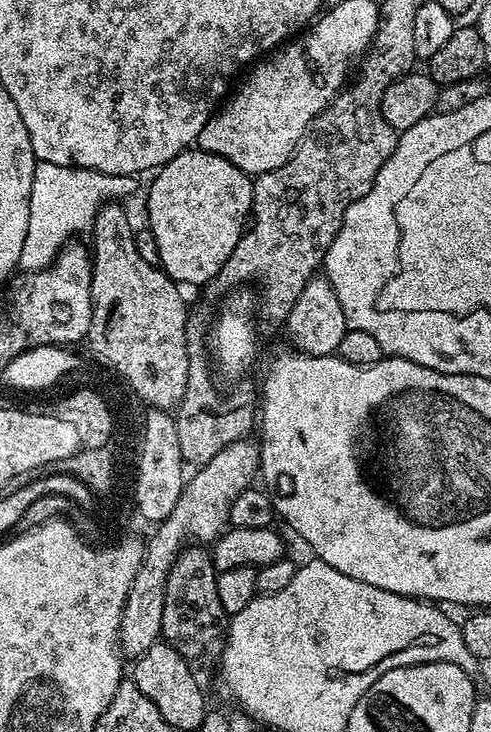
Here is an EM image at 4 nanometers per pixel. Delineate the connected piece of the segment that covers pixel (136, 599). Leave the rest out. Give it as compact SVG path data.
M245 438L226 446L208 464L201 464L196 472L187 477L178 506L170 510L166 519L155 525L153 534L144 544L144 565L138 570L126 598L120 623L120 643L118 645L125 657L141 656L150 646L161 639L162 606L166 603L166 578L180 557L180 553L189 547L191 536L200 536L199 543L211 545L229 527L228 515L234 498L240 492L253 487L260 470L260 445Z

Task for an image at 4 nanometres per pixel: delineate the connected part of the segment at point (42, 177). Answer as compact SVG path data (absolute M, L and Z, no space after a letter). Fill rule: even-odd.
M39 162L34 170L34 186L30 186L30 226L26 226L26 243L22 245L20 272L37 272L49 268L61 248L79 232L87 233L103 204L119 201L136 188L136 176L107 176L89 168L54 166Z

